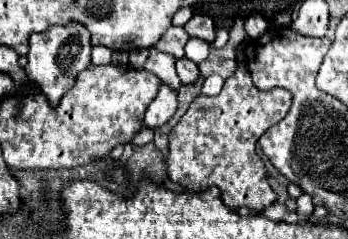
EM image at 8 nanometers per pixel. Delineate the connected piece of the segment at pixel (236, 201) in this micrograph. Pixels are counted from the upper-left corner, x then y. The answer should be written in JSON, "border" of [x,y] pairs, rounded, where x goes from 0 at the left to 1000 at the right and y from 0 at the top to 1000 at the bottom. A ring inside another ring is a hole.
{"border":[[[704,280],[641,347],[629,397],[566,397],[537,473],[486,556],[486,649],[474,665],[480,741],[514,766],[543,808],[572,808],[601,782],[629,782],[635,833],[658,874],[716,866],[750,891],[796,841],[790,799],[767,757],[767,707],[733,640],[733,598],[779,531],[796,523],[836,448],[836,389],[819,372],[739,381]]]}

